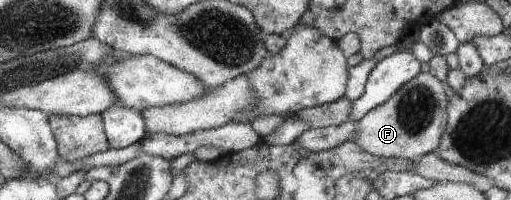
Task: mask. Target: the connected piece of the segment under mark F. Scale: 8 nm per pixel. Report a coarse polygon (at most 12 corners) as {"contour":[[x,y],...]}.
{"contour":[[421,72],[357,122],[353,144],[411,162],[438,151],[445,86]]}

